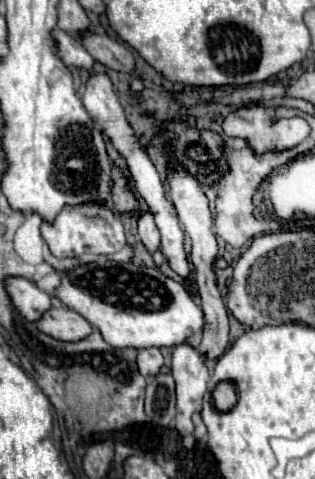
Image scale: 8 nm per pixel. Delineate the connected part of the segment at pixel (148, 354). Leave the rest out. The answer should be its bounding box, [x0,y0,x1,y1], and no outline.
[137,347,163,377]

